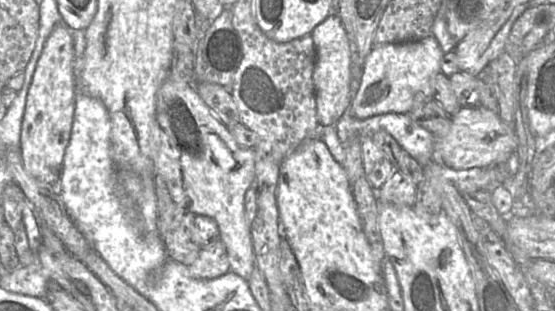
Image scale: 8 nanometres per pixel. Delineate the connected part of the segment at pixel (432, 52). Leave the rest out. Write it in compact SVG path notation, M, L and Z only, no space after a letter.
M432 36L417 41L375 45L364 61L360 86L352 95L349 112L358 119L386 113L409 114L416 96L431 96L430 77L440 72L443 55L438 41Z

